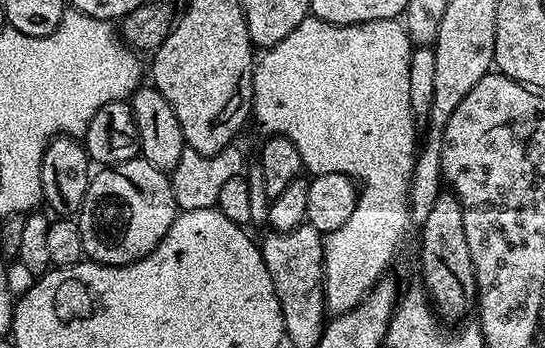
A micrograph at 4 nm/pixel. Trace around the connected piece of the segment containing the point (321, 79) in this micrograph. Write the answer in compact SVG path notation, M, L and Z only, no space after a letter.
M312 17L303 20L298 27L291 29L279 45L268 48L265 55L256 60L253 68L253 110L252 118L257 119L259 126L265 133L282 135L295 143L295 148L302 158L303 168L310 176L322 175L323 173L343 173L350 179L360 184L361 188L357 197L356 214L369 215L369 243L332 243L325 244L325 305L334 316L341 315L345 311L350 311L364 301L365 295L378 282L380 282L385 271L393 263L393 258L397 255L397 250L401 247L401 242L405 239L405 234L411 228L409 217L409 184L413 181L413 166L417 160L419 152L419 131L417 135L418 120L413 117L411 109L411 77L409 76L409 66L411 65L411 53L414 44L411 42L409 32L406 31L406 24L400 18L396 19L376 19L366 23L328 23L322 19Z

